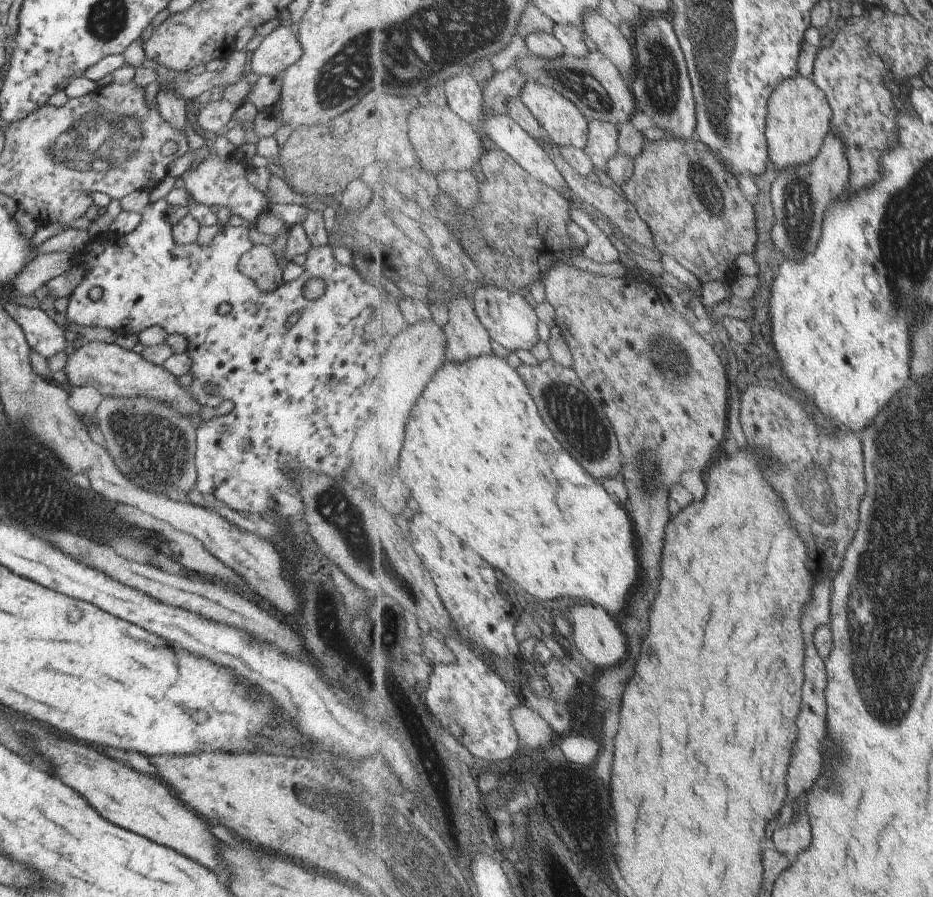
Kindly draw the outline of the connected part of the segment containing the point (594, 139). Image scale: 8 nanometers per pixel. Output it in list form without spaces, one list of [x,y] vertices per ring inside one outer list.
[[[590,119],[589,142],[585,148],[595,168],[605,172],[607,162],[619,152],[620,130],[615,123]]]

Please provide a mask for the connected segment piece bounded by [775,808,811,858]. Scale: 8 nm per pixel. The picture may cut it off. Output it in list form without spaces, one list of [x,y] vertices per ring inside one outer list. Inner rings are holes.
[[[803,808],[803,814],[799,816],[799,820],[787,828],[787,832],[775,832],[775,846],[777,850],[781,850],[781,854],[797,858],[799,854],[803,854],[805,850],[809,850],[811,846],[811,824],[809,824],[809,816]]]

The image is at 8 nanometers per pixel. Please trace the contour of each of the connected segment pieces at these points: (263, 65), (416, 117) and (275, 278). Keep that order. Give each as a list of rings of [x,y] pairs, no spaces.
[[[279,26],[252,52],[249,66],[258,77],[275,77],[299,57],[300,46],[294,28]]]
[[[431,99],[415,107],[411,113],[410,140],[417,152],[420,166],[434,177],[449,170],[477,168],[481,154],[485,153],[481,137],[474,126],[462,119],[450,106],[433,106]]]
[[[252,244],[239,256],[237,271],[251,278],[260,290],[273,290],[281,283],[281,270],[269,246]]]

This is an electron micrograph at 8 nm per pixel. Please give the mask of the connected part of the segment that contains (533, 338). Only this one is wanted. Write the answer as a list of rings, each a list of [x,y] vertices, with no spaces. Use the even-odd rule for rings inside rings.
[[[485,285],[473,291],[474,307],[477,316],[487,328],[491,339],[498,342],[505,349],[514,351],[518,349],[531,351],[539,341],[538,319],[533,306],[527,302],[518,290],[511,287],[497,287]]]

